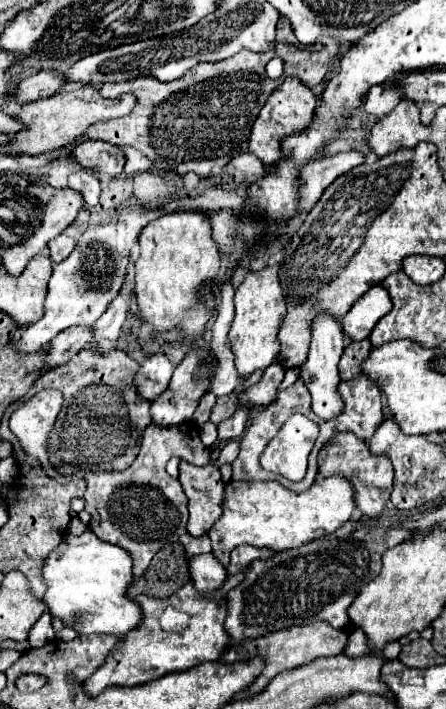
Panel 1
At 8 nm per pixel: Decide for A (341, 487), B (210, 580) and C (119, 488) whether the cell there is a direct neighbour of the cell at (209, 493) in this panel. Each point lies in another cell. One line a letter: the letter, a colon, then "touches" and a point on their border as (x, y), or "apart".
A: touches (221, 509)
B: apart
C: touches (188, 511)

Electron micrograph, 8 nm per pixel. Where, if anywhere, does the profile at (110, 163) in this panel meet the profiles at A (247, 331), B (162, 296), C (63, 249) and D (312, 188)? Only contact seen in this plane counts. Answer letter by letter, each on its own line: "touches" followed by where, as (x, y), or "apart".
A: apart
B: apart
C: apart
D: apart

